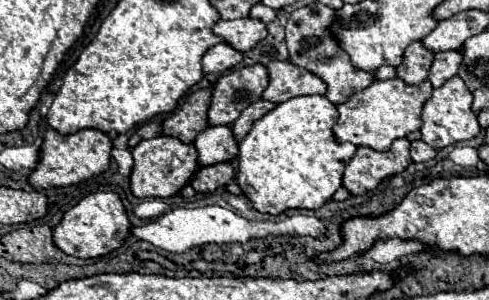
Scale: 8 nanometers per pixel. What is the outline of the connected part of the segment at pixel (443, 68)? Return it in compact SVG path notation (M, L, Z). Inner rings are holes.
M456 50L438 52L438 54L434 56L434 62L432 62L430 70L428 70L428 82L430 82L434 88L440 88L446 80L450 80L452 76L458 74L460 62L462 62L462 54L456 52Z

